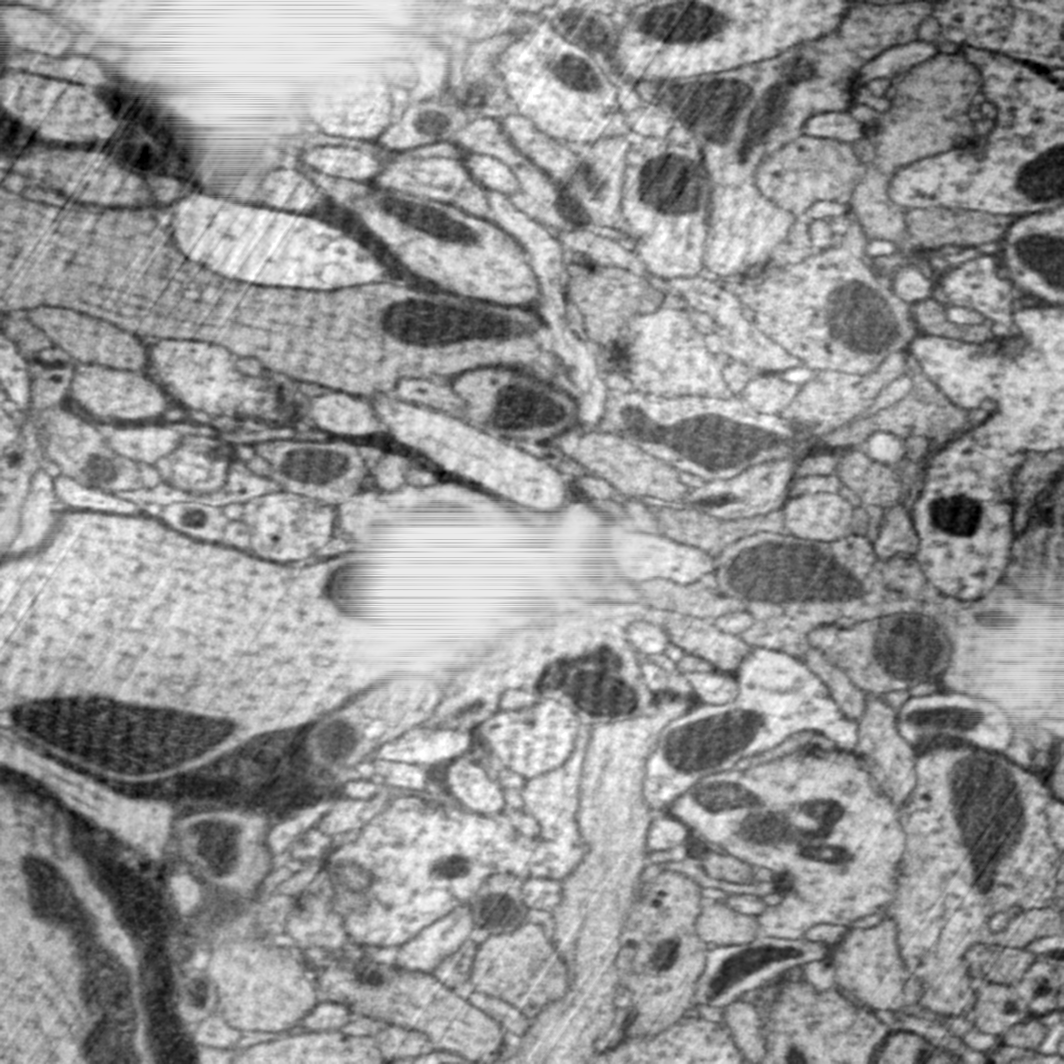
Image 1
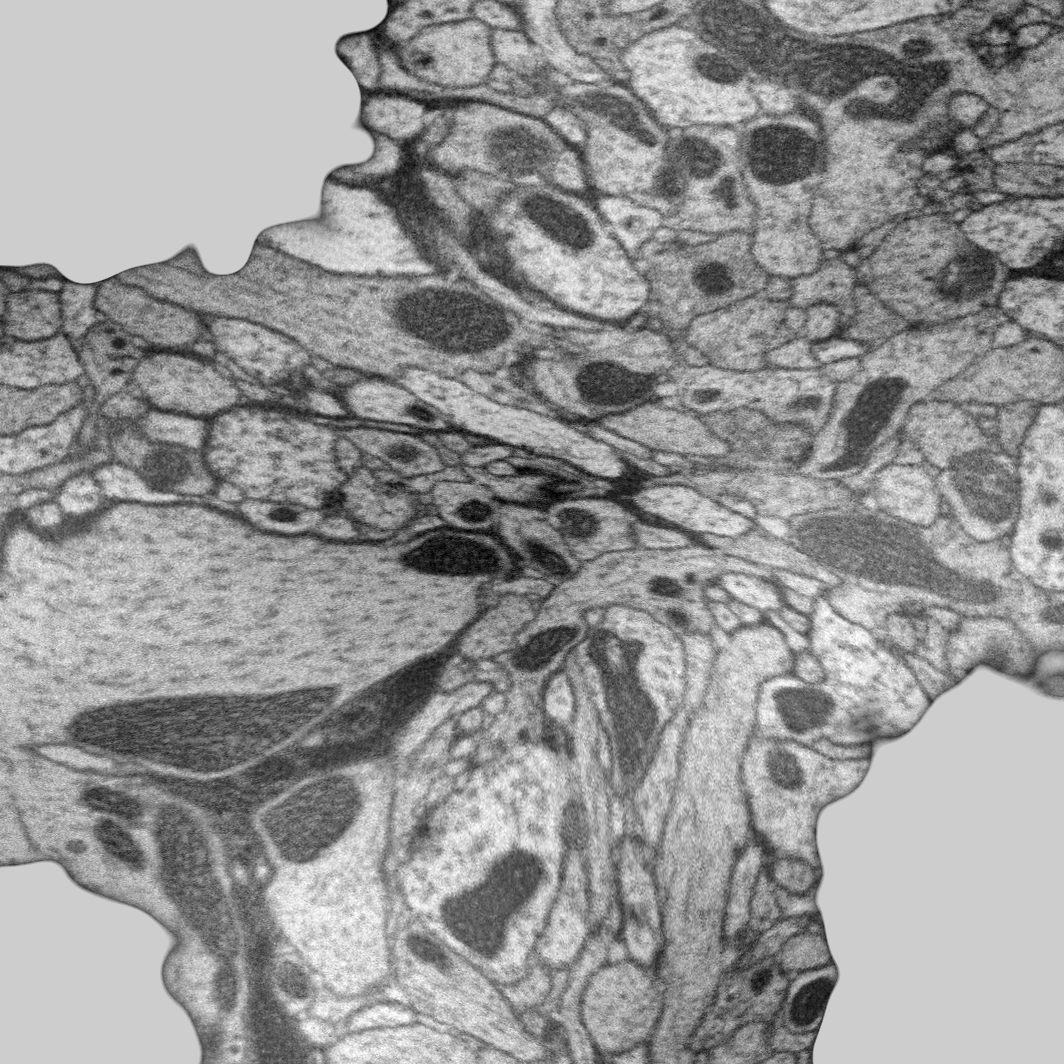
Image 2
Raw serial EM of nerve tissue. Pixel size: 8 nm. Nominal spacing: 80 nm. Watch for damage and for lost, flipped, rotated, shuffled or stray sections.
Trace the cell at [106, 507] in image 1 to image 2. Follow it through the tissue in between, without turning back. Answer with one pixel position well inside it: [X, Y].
[119, 482]

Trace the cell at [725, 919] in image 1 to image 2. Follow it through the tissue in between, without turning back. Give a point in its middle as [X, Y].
[797, 954]

